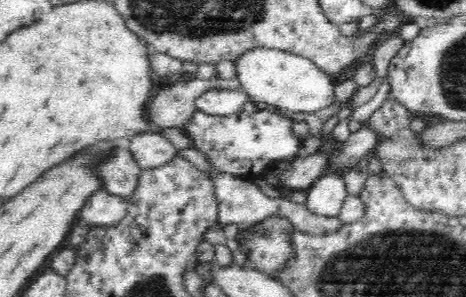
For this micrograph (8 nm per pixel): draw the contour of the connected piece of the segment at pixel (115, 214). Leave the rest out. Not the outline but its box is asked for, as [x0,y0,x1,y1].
[80,189,127,227]

